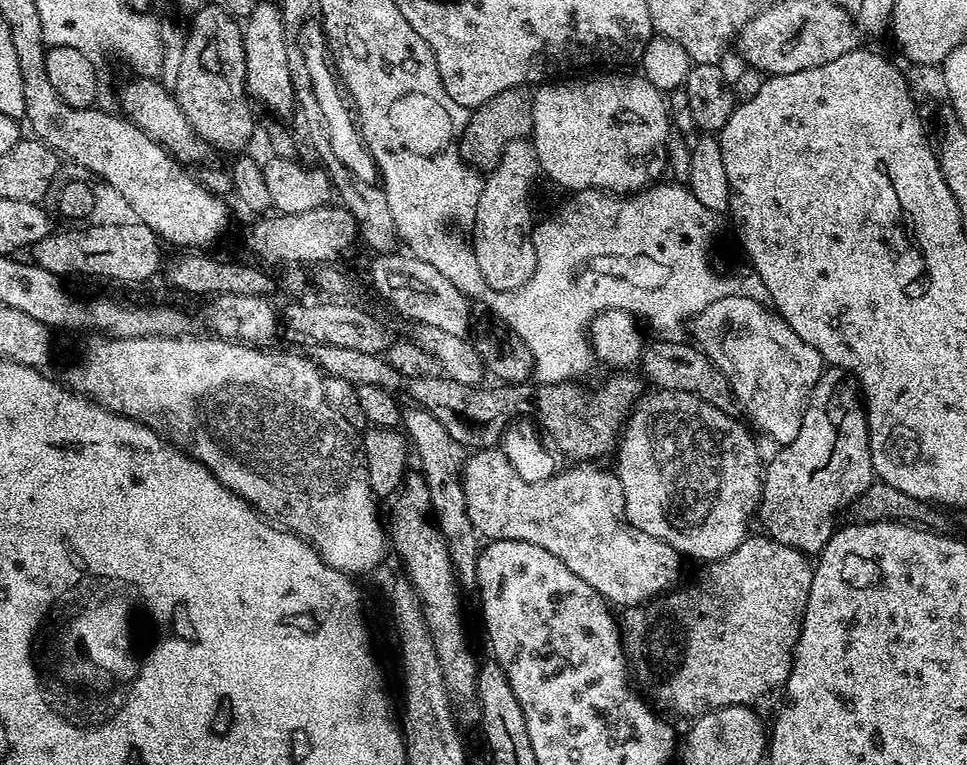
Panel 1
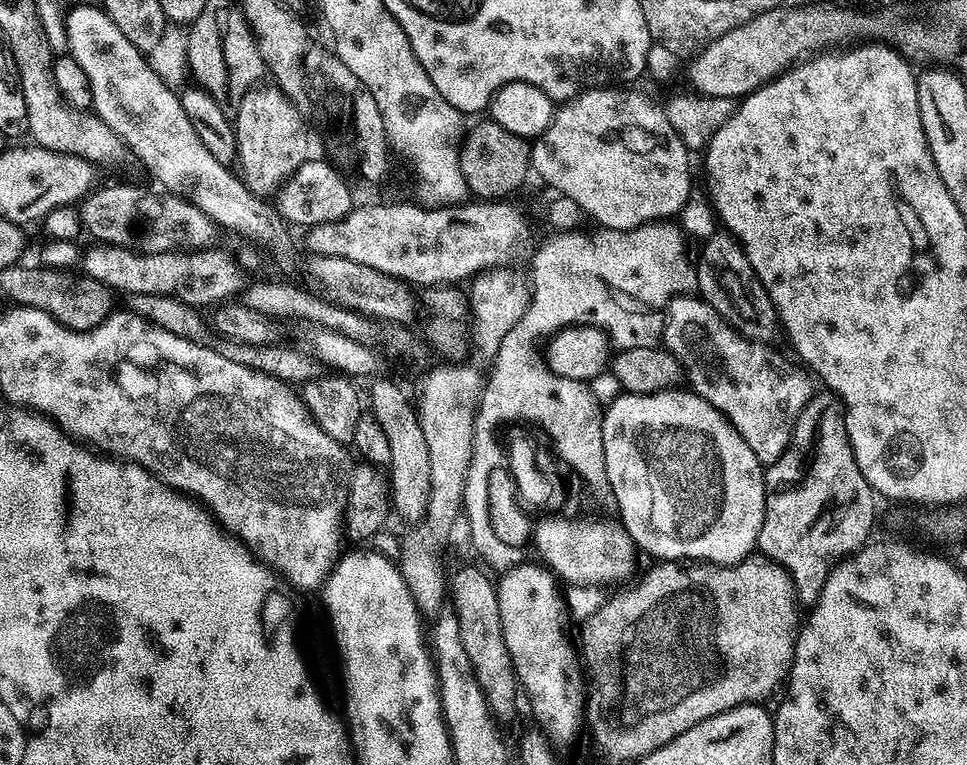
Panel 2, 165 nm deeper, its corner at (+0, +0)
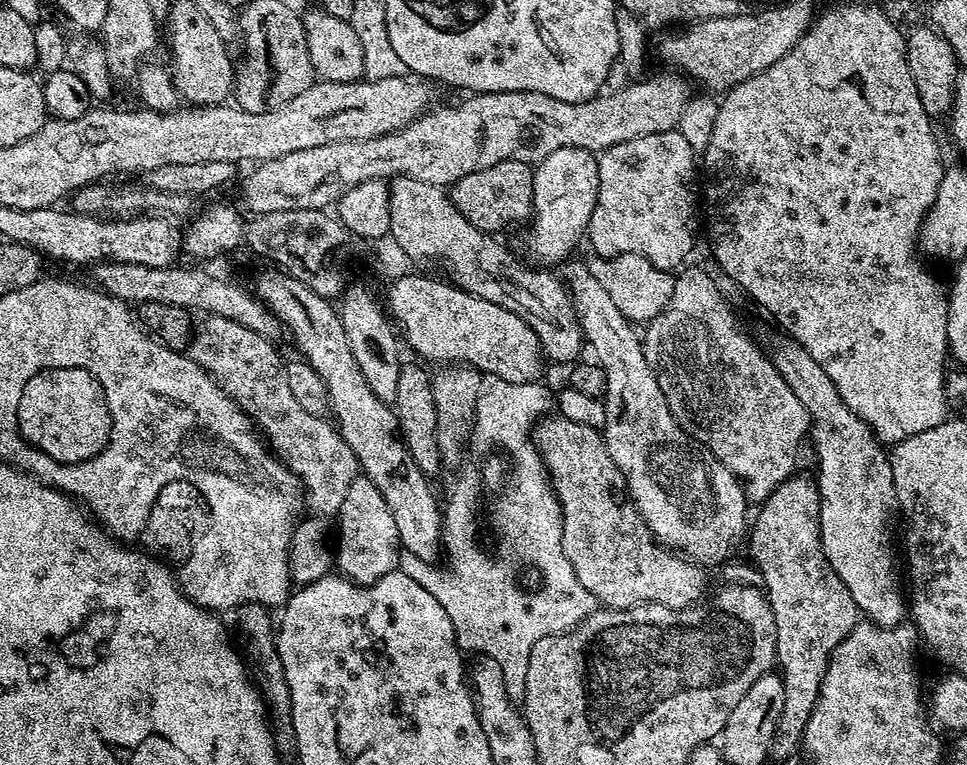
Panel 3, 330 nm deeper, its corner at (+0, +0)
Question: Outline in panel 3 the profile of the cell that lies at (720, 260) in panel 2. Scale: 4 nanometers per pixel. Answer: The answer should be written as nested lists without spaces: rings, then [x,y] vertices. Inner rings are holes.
[[[783,338],[784,340],[776,340],[772,344],[772,352],[770,348],[770,359],[772,365],[778,370],[778,374],[782,374],[782,378],[786,382],[786,386],[790,386],[790,390],[794,390],[794,398],[798,398],[798,402],[802,402],[802,406],[808,412],[810,421],[810,444],[812,440],[812,448],[816,451],[816,468],[820,473],[814,476],[815,483],[820,490],[820,541],[824,547],[826,558],[830,562],[830,566],[834,566],[834,574],[838,574],[838,578],[842,578],[842,582],[846,583],[847,589],[850,590],[851,597],[857,609],[867,616],[880,627],[896,627],[906,616],[906,596],[902,594],[899,580],[902,572],[896,569],[896,544],[892,541],[892,515],[897,515],[896,495],[894,494],[894,474],[890,474],[890,462],[888,461],[888,452],[885,445],[879,440],[872,428],[866,426],[866,422],[862,422],[862,418],[858,418],[858,414],[854,414],[854,410],[850,410],[850,406],[846,406],[846,402],[842,402],[842,394],[838,394],[838,390],[834,386],[834,382],[830,382],[830,374],[826,374],[826,370],[822,370],[822,366],[818,366],[818,362],[814,362],[814,358],[810,358],[810,354],[806,354],[806,350],[797,340],[791,338]]]

